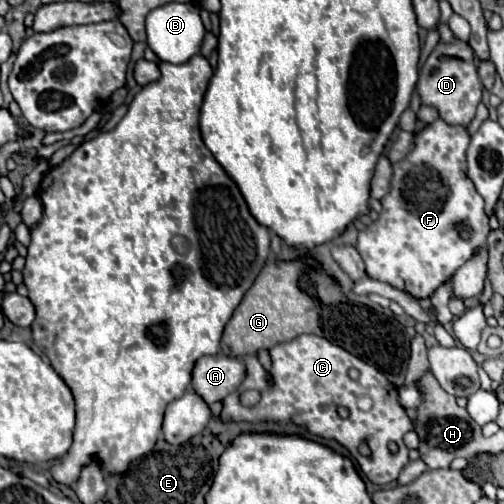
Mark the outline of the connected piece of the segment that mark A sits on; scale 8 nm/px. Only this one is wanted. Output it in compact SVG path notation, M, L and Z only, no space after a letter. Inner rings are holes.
M202 356L192 372L194 390L208 402L224 400L232 394L246 378L246 368L242 358L232 356Z

